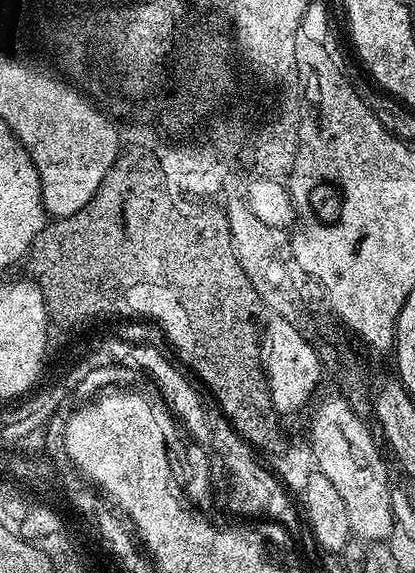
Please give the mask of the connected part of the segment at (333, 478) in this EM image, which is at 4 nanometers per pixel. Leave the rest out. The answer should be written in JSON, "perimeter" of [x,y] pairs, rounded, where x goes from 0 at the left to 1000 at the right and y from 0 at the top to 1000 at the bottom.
{"perimeter":[[[805,688],[757,714],[761,818],[788,831],[834,881],[851,934],[858,941],[904,949],[949,934],[952,913],[942,890],[947,845],[937,841],[933,810],[892,754],[884,736],[843,712],[824,691]]]}

